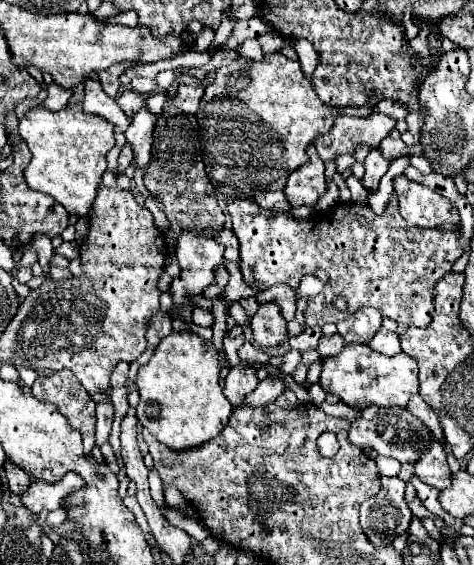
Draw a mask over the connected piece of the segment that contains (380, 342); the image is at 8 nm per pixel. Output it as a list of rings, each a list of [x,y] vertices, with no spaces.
[[[380,328],[380,330],[374,334],[374,338],[368,342],[368,346],[370,346],[374,352],[386,354],[386,356],[394,356],[394,354],[402,352],[400,342],[398,342],[398,334],[396,334],[396,332],[388,332],[386,328]]]

